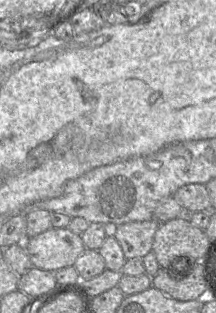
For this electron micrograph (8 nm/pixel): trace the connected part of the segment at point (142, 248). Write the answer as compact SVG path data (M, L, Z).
M150 219L117 225L114 238L120 244L125 258L143 258L152 251L154 235L160 224L156 219Z

